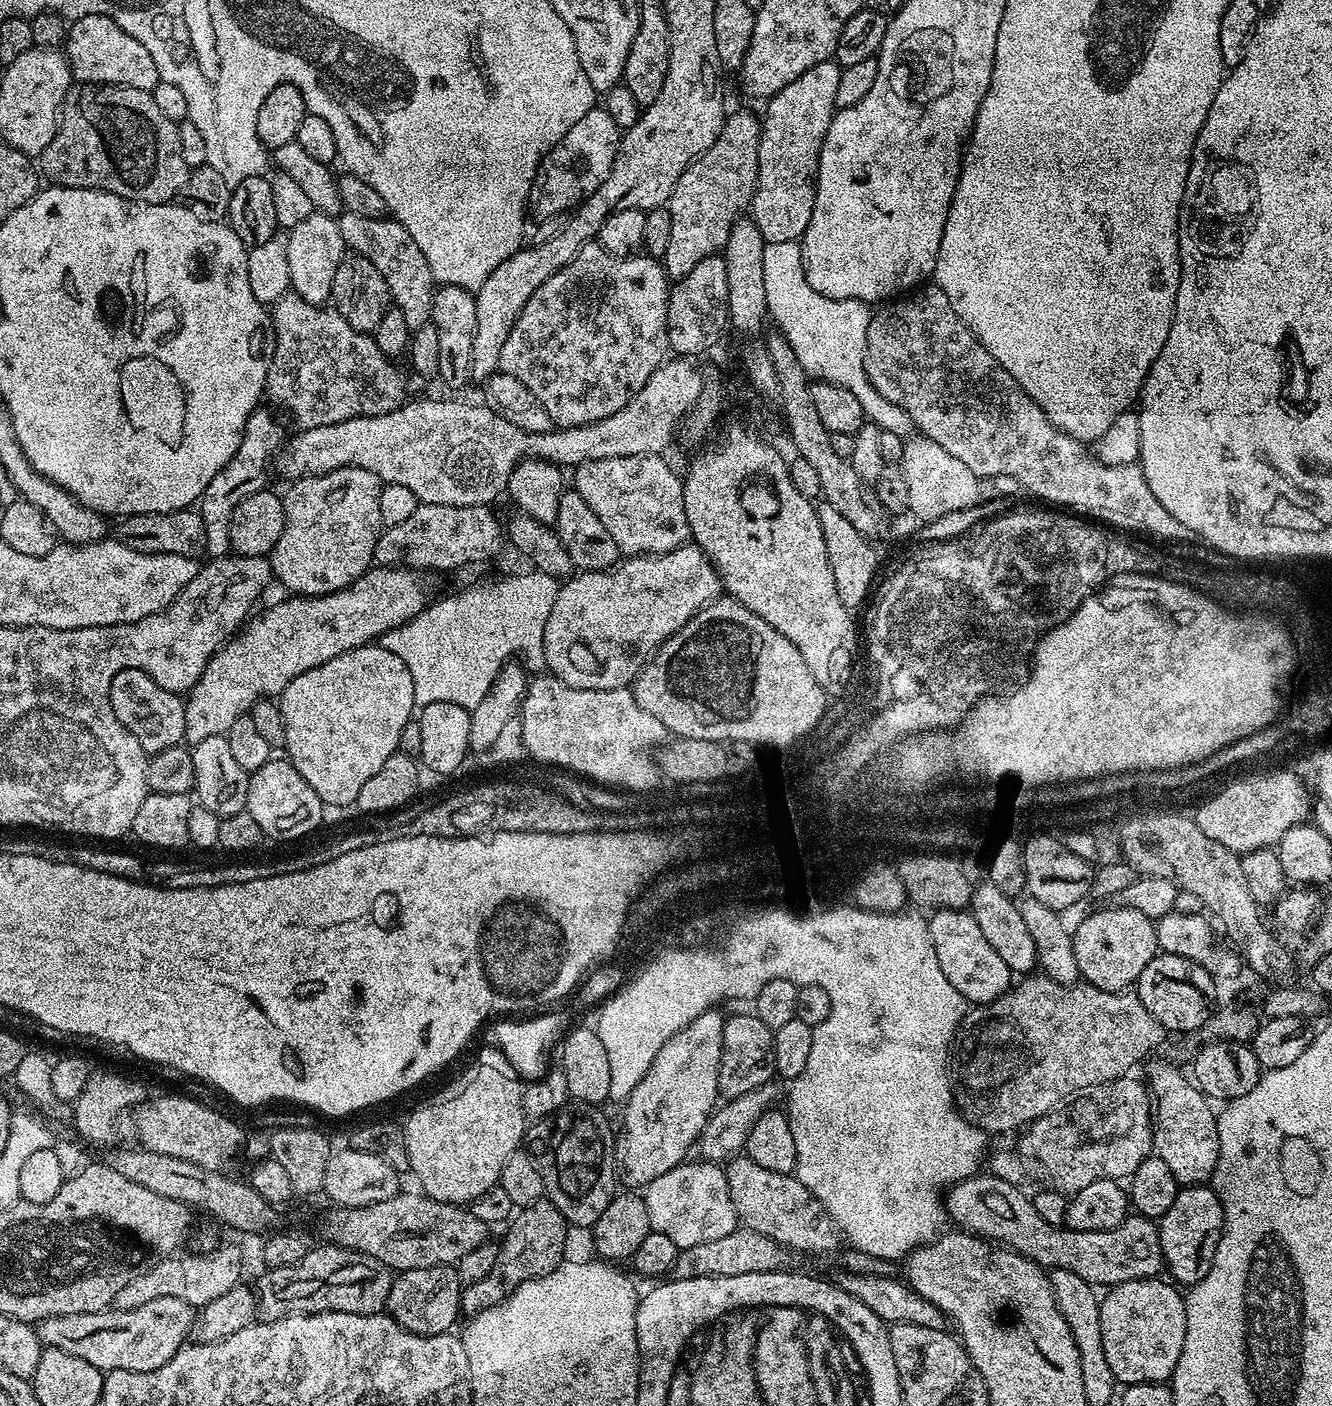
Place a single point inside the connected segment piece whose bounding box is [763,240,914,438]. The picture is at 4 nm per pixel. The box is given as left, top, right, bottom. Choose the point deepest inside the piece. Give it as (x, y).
(828, 336)

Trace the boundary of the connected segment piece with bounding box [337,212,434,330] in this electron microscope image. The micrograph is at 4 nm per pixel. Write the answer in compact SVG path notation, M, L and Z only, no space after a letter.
M348 212L340 214L337 224L345 245L356 244L355 251L359 255L379 263L380 273L382 278L386 278L391 299L395 307L402 310L408 329L415 330L429 323L434 302L432 271L422 250L418 250L414 238L410 238L410 230L406 230L406 226L388 216L374 219Z

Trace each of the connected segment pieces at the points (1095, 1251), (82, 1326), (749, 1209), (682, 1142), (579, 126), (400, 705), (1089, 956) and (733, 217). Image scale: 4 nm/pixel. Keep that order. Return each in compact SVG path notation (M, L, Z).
M991 1174L967 1176L965 1180L957 1180L947 1189L942 1200L942 1207L947 1219L953 1220L957 1229L970 1232L981 1240L987 1240L1001 1248L1011 1248L1019 1256L1033 1260L1045 1270L1061 1268L1072 1271L1086 1283L1093 1286L1111 1286L1135 1280L1150 1280L1159 1277L1165 1271L1162 1242L1157 1221L1148 1220L1139 1214L1130 1214L1114 1230L1074 1230L1067 1226L1057 1226L1041 1218L1038 1210L1034 1210L1031 1199L1019 1187L1011 1185Z
M154 1298L154 1302L134 1306L134 1310L116 1308L46 1318L39 1321L38 1331L41 1345L66 1350L66 1354L74 1354L82 1358L82 1362L90 1362L90 1366L105 1374L114 1370L145 1372L166 1366L170 1358L189 1343L188 1335L192 1336L197 1327L197 1315L197 1309L182 1302L182 1298Z
M746 1154L727 1161L726 1171L730 1202L734 1202L734 1210L743 1227L766 1234L766 1238L796 1254L832 1252L842 1244L841 1233L837 1232L836 1223L828 1216L828 1211L816 1201L806 1186L802 1186L795 1174L766 1170Z
M709 1010L698 1014L694 1022L690 1022L681 1032L676 1032L658 1050L650 1070L634 1086L627 1098L624 1108L624 1129L619 1129L616 1137L616 1163L619 1171L632 1184L647 1186L654 1178L662 1178L679 1164L685 1163L688 1151L693 1151L699 1141L700 1134L712 1118L718 1104L720 1087L718 1086L718 1070L722 1058L722 1030L724 1029L725 1013Z
M602 106L590 109L586 118L574 122L570 130L555 146L544 155L544 161L538 166L534 182L530 186L527 211L536 215L537 221L555 216L564 216L580 207L584 199L610 174L614 166L616 148L620 144L622 129L616 125L614 118Z
M376 642L338 654L338 658L330 658L330 662L322 662L322 666L306 670L306 674L298 674L298 678L294 678L294 682L287 684L280 693L278 703L286 730L284 748L287 759L292 761L298 774L314 786L314 794L318 794L324 805L333 803L337 806L356 802L362 786L381 769L382 762L386 762L390 754L398 751L402 726L413 719L417 707L414 678L410 678L406 662Z
M1107 906L1101 912L1092 912L1071 933L1074 957L1077 958L1078 970L1087 983L1107 992L1123 992L1135 985L1136 979L1146 970L1146 962L1158 955L1156 947L1156 926L1146 914L1130 908Z
M752 112L725 115L722 130L718 130L718 138L714 138L714 146L710 146L710 150L701 154L693 164L686 166L682 178L678 178L666 205L670 214L670 242L666 246L666 254L662 257L664 271L673 281L690 274L690 270L694 270L694 266L698 266L702 258L717 255L726 246L731 227L745 215L746 209L751 205L758 182L761 123L761 117Z

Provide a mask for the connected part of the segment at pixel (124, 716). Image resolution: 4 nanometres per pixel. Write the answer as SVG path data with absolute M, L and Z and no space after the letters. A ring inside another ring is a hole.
M123 668L111 679L111 710L122 726L130 730L142 750L151 756L177 747L185 734L185 706L179 693L158 686L144 671Z

